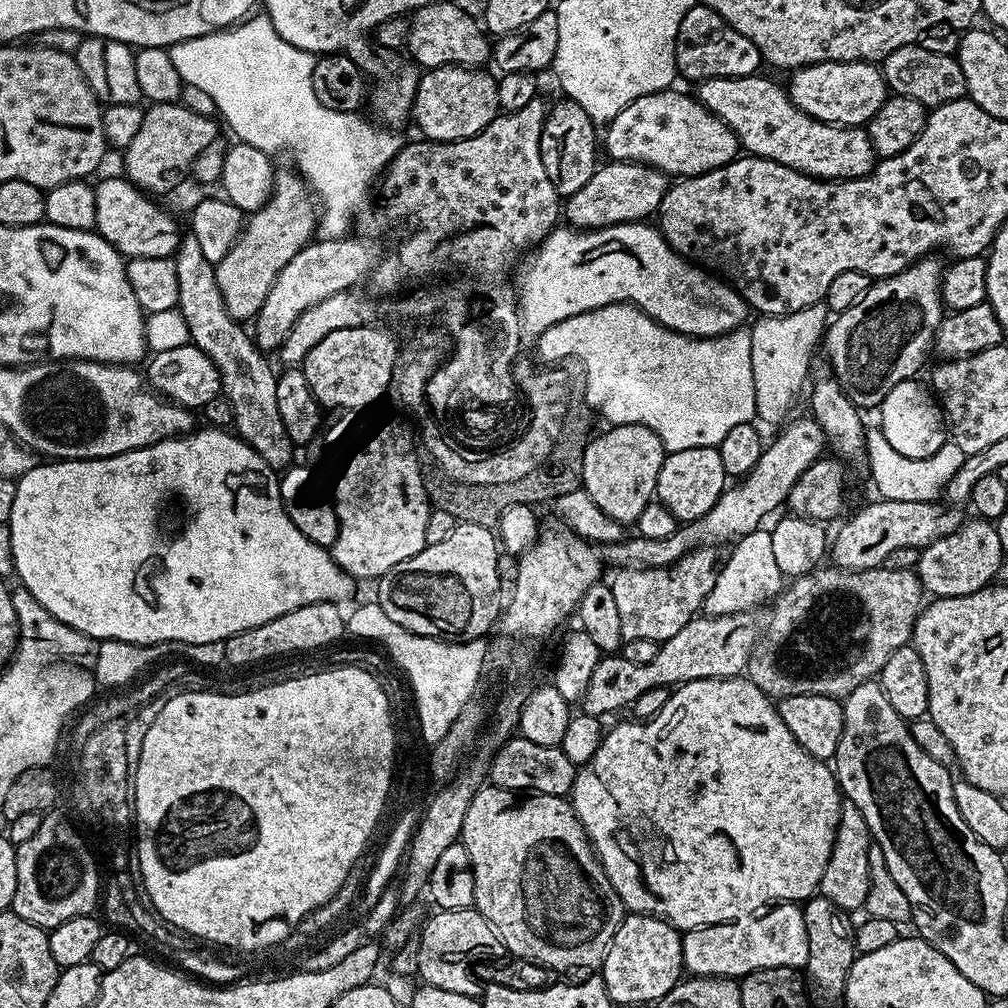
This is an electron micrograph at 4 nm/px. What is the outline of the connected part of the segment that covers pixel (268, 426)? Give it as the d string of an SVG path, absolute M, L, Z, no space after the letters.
M191 232L185 233L181 239L179 244L179 249L176 252L174 257L175 259L175 269L178 275L178 294L179 294L179 302L177 307L179 312L183 316L187 327L189 328L190 340L191 343L195 345L196 348L202 350L203 353L208 354L209 358L215 364L215 368L219 370L220 374L220 385L221 389L225 396L228 397L228 401L231 402L231 409L234 410L235 418L233 420L233 427L235 433L240 437L240 439L247 442L250 447L255 450L256 455L263 458L264 463L269 464L274 470L284 470L289 467L293 463L292 459L292 451L294 451L294 445L292 443L292 439L288 437L286 434L286 426L282 426L282 414L278 414L278 390L276 389L276 378L277 373L275 371L272 372L272 368L267 364L266 361L263 360L261 349L257 348L255 345L255 341L253 337L243 329L245 328L239 321L233 319L233 317L229 314L229 312L225 308L224 299L221 296L221 291L218 290L217 278L216 278L216 270L215 265L212 265L209 262L208 258L203 257L203 251L199 248L198 238L195 238Z

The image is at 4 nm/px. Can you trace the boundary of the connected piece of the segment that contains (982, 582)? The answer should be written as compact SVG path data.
M983 518L971 519L965 519L954 534L946 534L930 542L921 551L914 571L929 597L969 596L996 580L998 566L1006 559L1002 542L998 542L996 525Z

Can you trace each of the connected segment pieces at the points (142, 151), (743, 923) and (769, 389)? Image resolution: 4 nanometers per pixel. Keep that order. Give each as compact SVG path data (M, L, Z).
M180 102L152 104L144 113L142 126L138 130L138 135L135 136L134 142L130 142L130 146L123 149L123 175L131 180L137 188L148 194L156 194L152 192L168 192L171 188L178 187L180 179L184 175L186 177L189 175L192 163L198 158L198 154L202 154L202 150L206 150L206 146L210 146L210 142L218 139L215 123L217 124L217 121L213 117L195 113L194 110L185 108Z
M777 902L759 914L749 914L726 924L690 928L682 936L684 972L692 976L743 978L763 968L800 970L809 954L804 909L796 902Z
M821 302L784 316L760 316L751 325L751 370L754 371L755 417L779 425L810 374L810 358L830 320L827 303Z

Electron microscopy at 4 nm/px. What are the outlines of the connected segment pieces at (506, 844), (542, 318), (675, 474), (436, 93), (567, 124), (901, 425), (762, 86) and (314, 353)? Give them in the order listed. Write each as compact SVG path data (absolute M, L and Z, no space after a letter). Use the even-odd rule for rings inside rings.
M483 786L477 787L474 798L470 802L470 810L466 810L466 818L462 822L462 830L460 831L459 842L464 844L466 852L469 855L469 864L472 867L473 872L473 905L477 912L482 914L482 918L486 918L486 922L490 922L490 926L496 931L496 935L499 936L501 942L504 943L505 953L511 954L513 952L516 956L521 956L524 960L537 960L540 964L545 964L548 968L592 968L588 970L596 970L604 963L604 956L608 953L608 943L614 938L614 934L618 930L618 926L624 921L626 915L626 909L622 898L618 898L618 894L614 890L614 886L610 882L610 878L606 878L606 870L600 864L600 857L597 856L594 849L592 849L592 843L588 840L588 835L584 832L584 827L580 824L580 819L576 817L576 811L572 809L571 803L565 797L551 796L550 794L517 794L509 790L509 788L497 788L495 786Z
M648 222L612 224L608 228L591 230L557 226L541 244L527 253L523 264L520 292L518 288L518 311L520 331L525 337L538 338L547 328L566 318L611 304L632 304L662 326L681 332L683 336L721 336L741 327L750 313L750 305L727 280L675 252L664 241L659 227L652 225L651 228Z
M719 447L678 450L664 457L658 473L655 499L663 504L677 522L687 522L708 513L714 502L718 502L725 487L726 477Z
M447 64L427 69L420 77L416 91L414 121L430 140L465 140L480 133L501 111L498 102L498 80L479 67L466 68Z
M567 98L560 101L551 109L547 109L544 117L544 129L540 135L540 157L542 166L546 166L546 174L550 182L556 187L561 197L573 196L596 173L596 146L598 150L598 128L592 120L578 106L578 102ZM597 132L597 136L596 136Z
M919 379L903 380L886 394L886 398L880 403L878 409L878 427L898 450L898 454L906 454L906 458L930 458L942 450L946 443L946 417L944 409L931 387L927 383L919 384Z
M760 75L709 78L699 85L698 100L716 120L726 124L736 134L745 153L760 156L763 160L773 160L813 178L843 180L855 177L857 129L839 124L823 124L821 120L808 116L792 103L783 87L779 88L774 81Z
M380 326L334 330L334 334L326 334L326 338L310 350L302 367L321 409L368 408L378 403L388 388L390 392L393 387L398 352L396 356L396 344L391 334L383 332Z

